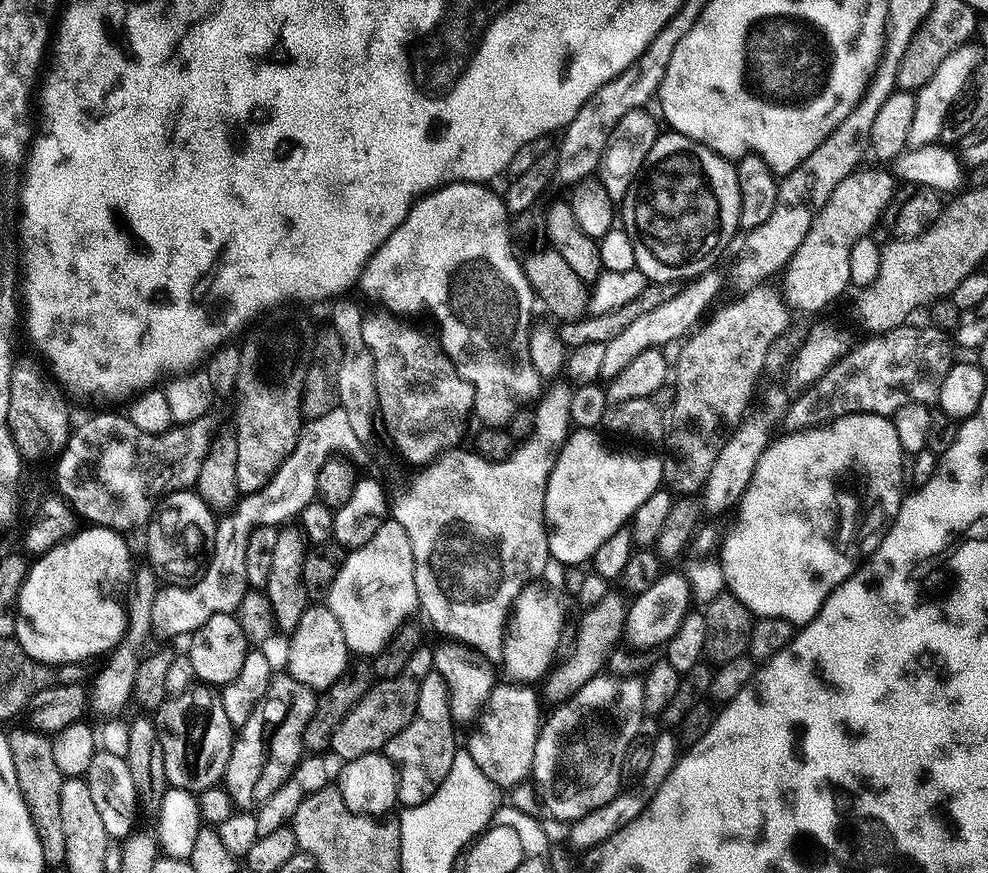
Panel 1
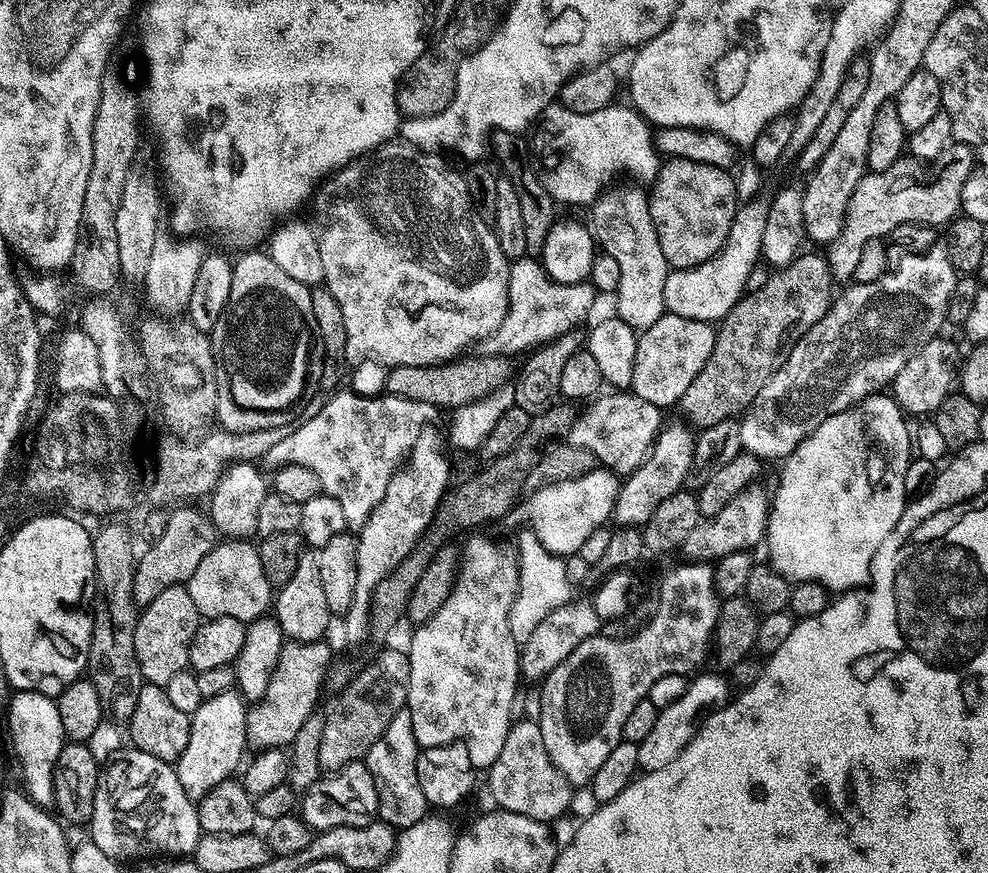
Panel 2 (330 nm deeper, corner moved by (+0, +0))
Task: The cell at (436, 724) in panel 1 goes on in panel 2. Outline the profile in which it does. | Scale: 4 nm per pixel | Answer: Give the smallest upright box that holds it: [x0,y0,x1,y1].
[366,707,430,830]

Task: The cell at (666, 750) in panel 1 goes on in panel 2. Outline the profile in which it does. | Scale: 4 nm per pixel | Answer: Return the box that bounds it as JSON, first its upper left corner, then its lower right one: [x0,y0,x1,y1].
[638,671,730,773]

